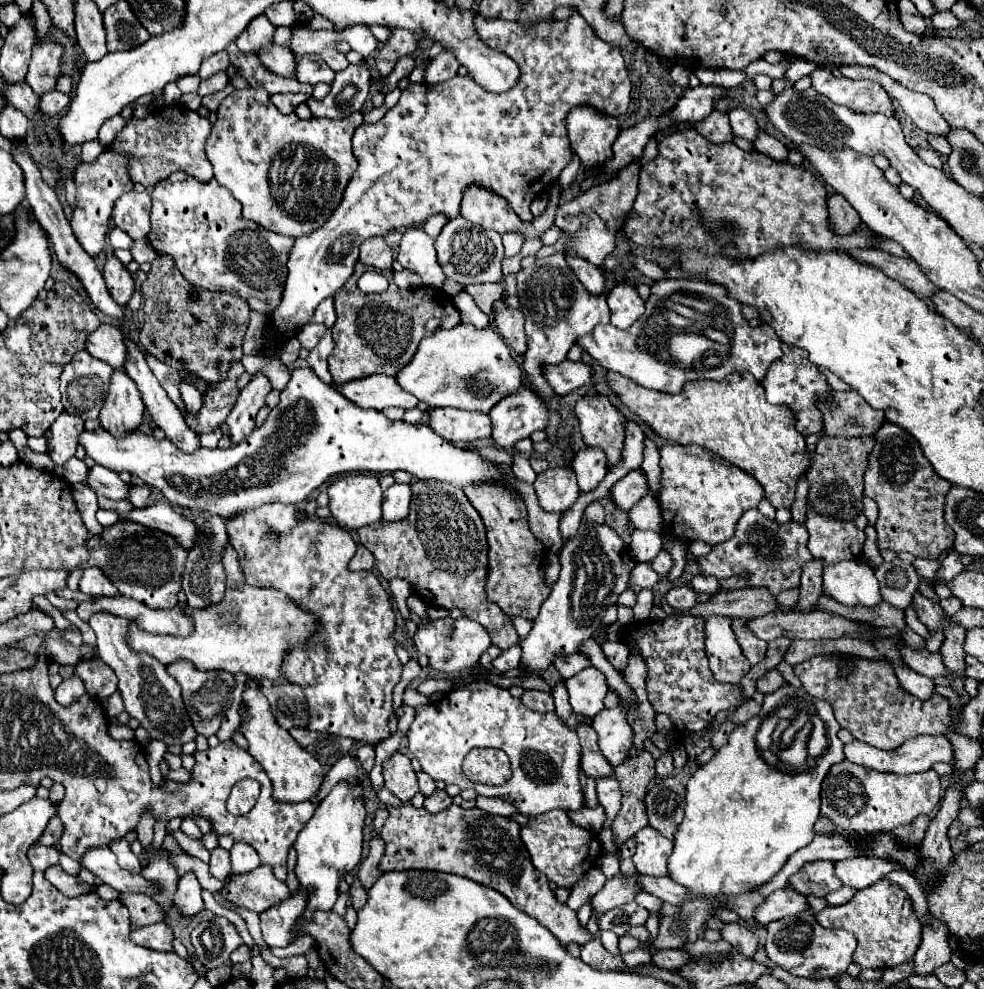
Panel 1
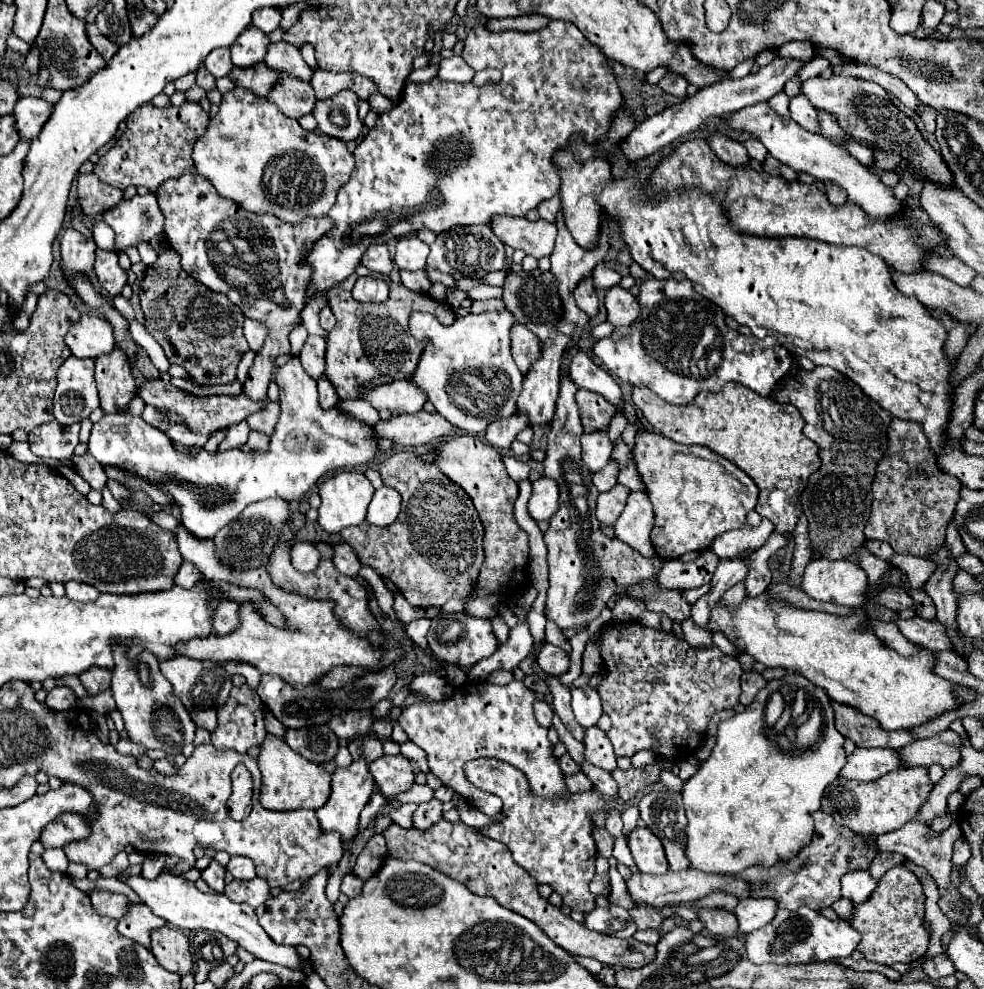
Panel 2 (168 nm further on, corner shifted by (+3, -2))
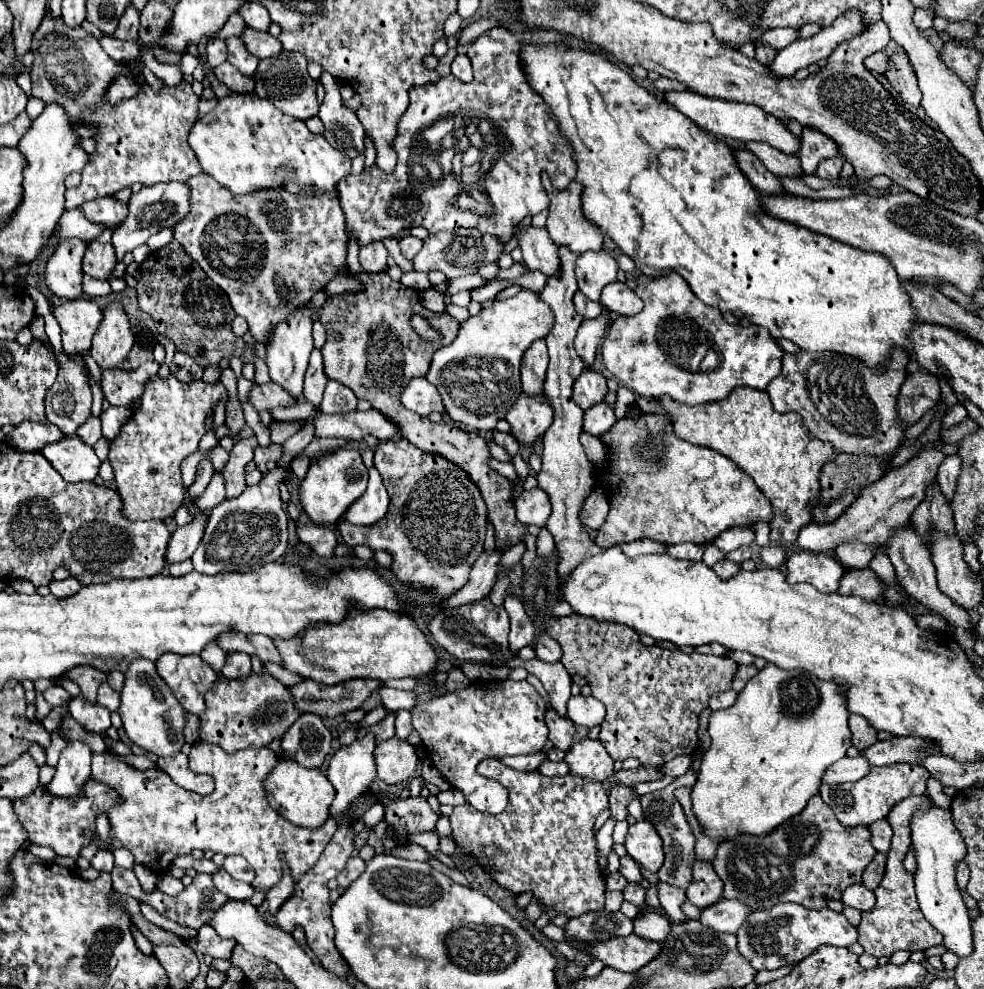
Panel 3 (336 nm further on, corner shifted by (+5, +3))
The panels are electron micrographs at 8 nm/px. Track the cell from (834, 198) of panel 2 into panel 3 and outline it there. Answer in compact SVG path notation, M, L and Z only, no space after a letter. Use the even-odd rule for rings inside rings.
M826 158L824 162L818 164L814 176L818 176L818 178L838 178L842 164L844 164L842 158Z

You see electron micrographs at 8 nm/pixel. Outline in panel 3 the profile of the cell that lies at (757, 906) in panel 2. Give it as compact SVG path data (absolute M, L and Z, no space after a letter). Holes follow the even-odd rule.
M722 898L720 902L702 908L698 920L700 920L704 926L708 926L710 930L736 934L736 930L740 928L740 924L746 920L748 914L750 914L750 910L748 910L748 906L744 906L742 902Z

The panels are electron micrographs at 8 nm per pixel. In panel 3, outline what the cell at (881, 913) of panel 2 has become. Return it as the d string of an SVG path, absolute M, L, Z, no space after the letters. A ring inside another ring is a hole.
M928 794L922 796L910 796L904 798L900 804L888 812L888 822L894 830L892 846L886 862L886 874L880 886L874 890L876 894L876 906L870 912L862 914L862 922L858 926L858 944L872 956L882 958L882 956L892 956L896 950L926 950L930 946L942 944L942 934L936 932L930 922L920 914L918 902L916 902L916 890L914 890L914 876L904 870L902 860L906 852L910 850L910 818L918 808L926 808L930 804Z

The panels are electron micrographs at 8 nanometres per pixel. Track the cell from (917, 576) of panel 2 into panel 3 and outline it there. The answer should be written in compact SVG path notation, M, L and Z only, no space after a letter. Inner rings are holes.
M850 542L850 544L840 544L836 548L836 558L842 566L848 566L848 568L866 568L874 556L874 550L872 546L864 546L864 544L858 544L858 542Z

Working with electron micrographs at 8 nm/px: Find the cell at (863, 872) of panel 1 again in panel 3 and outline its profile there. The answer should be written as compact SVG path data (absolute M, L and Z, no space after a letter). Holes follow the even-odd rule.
M856 884L856 886L850 886L848 890L844 890L842 902L860 912L868 912L874 906L874 892L862 884Z

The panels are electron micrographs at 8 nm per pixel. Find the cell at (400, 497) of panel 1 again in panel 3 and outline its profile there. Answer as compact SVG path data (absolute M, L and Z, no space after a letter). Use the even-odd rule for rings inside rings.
M372 466L368 470L366 492L362 494L362 498L358 498L358 502L354 502L348 508L348 514L342 520L356 526L370 526L370 524L376 524L380 518L384 518L386 510L388 510L388 494L378 470Z

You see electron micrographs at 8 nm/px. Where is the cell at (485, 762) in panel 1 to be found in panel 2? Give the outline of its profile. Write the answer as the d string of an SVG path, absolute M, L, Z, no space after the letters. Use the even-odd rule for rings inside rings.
M472 759L464 765L464 773L474 787L494 793L504 801L506 819L482 827L480 833L508 845L514 861L520 863L538 883L552 885L552 889L562 895L562 901L572 911L590 913L596 907L594 895L588 891L596 861L590 813L602 809L602 799L598 793L592 789L570 795L568 799L538 799L530 795L524 773L500 759Z

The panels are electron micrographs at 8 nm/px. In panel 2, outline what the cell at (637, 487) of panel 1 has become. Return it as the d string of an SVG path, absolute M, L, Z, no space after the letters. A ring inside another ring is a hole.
M614 485L610 491L598 495L598 507L596 507L596 517L602 525L614 525L614 521L620 517L624 505L626 505L626 495L630 495L630 489L624 485Z

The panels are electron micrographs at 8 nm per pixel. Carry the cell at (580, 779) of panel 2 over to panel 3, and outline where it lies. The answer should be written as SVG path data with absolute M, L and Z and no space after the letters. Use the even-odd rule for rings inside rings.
M544 760L538 768L540 774L544 776L566 776L568 774L568 764L566 762L552 762L552 760Z

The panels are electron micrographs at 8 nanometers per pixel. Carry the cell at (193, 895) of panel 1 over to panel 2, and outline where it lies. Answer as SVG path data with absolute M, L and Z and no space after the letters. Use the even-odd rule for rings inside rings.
M168 873L158 875L156 879L146 879L142 875L130 875L124 879L124 883L138 893L142 903L148 905L154 915L166 919L168 923L176 925L182 931L202 931L202 929L220 931L262 961L272 961L272 963L278 963L288 969L300 969L302 959L298 957L296 949L276 945L268 937L268 933L260 927L254 909L246 903L234 903L226 895L206 895L206 893L198 891L192 881L188 881L184 877L168 875Z

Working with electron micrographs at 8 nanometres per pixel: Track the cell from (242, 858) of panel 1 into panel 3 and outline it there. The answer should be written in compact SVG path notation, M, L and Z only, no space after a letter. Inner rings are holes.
M228 856L226 860L224 860L224 870L232 876L232 878L236 878L236 880L242 880L242 882L246 882L246 884L252 884L252 880L254 880L254 870L248 866L248 862L244 862L244 858L240 858L240 856Z

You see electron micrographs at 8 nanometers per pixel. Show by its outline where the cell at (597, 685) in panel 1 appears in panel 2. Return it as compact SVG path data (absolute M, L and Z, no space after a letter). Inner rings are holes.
M584 685L584 687L570 687L572 693L572 709L576 715L576 721L582 727L592 727L602 715L602 705L600 705L600 695L594 687Z

